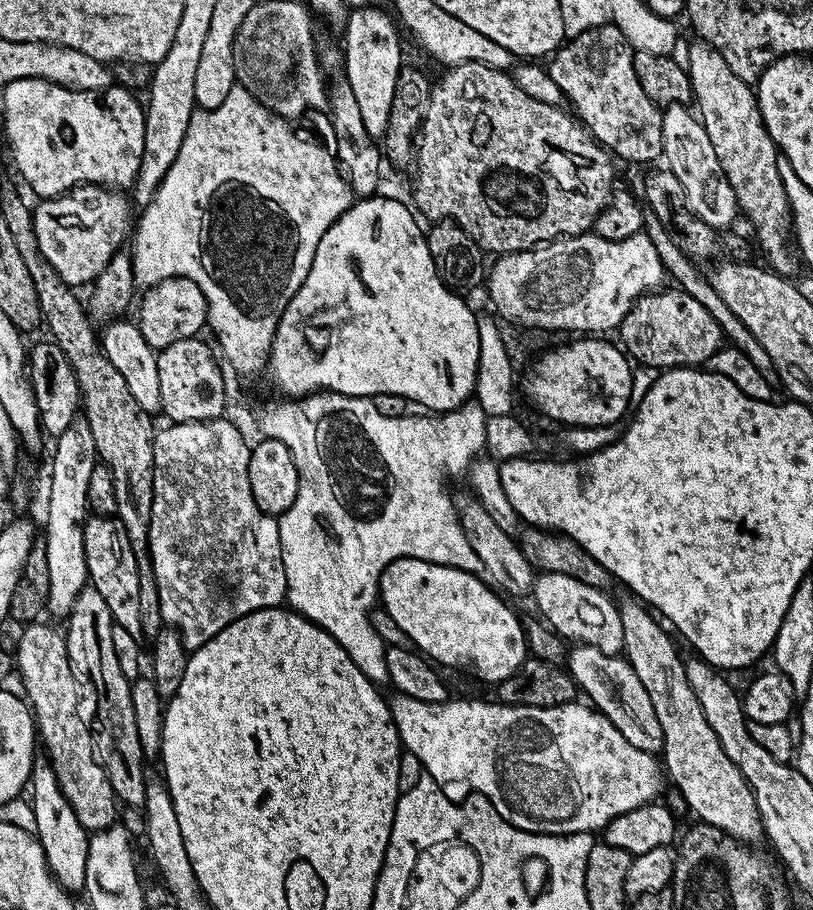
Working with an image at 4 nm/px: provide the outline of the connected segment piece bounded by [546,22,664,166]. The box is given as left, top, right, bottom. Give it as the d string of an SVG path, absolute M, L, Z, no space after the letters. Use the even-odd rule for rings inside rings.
M600 22L597 28L588 28L580 32L572 41L561 43L551 57L552 65L547 71L558 84L565 101L571 106L575 119L579 120L591 132L599 144L603 144L613 157L621 156L624 160L633 160L636 164L651 165L651 160L660 160L664 154L662 142L662 112L653 100L646 98L646 90L638 82L638 74L634 74L634 49L631 42L610 22Z

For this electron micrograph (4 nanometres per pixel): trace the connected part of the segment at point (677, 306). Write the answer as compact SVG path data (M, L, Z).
M679 288L671 289L640 296L618 329L625 353L641 367L655 368L658 372L705 365L720 351L725 339L719 323L703 304Z

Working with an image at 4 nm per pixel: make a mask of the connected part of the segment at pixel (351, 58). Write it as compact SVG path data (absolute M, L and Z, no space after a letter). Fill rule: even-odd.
M375 7L355 8L347 13L344 28L344 72L354 99L358 102L358 111L362 114L362 126L366 126L366 134L373 138L382 138L386 134L386 126L390 122L390 105L394 103L394 86L398 83L398 74L402 67L400 61L400 36L392 29L392 24Z

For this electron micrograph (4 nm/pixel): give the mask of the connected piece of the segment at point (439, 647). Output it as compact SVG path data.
M407 556L386 566L380 576L379 599L390 618L398 622L400 629L412 639L413 645L421 653L427 654L437 665L445 664L448 668L473 672L478 679L495 686L510 678L510 674L524 665L529 655L528 643L521 617L512 613L511 606L503 600L505 597L500 594L495 596L496 592L484 580L485 585L472 575L476 574L463 568L450 568L446 564L433 564L430 560L416 560L413 556Z

